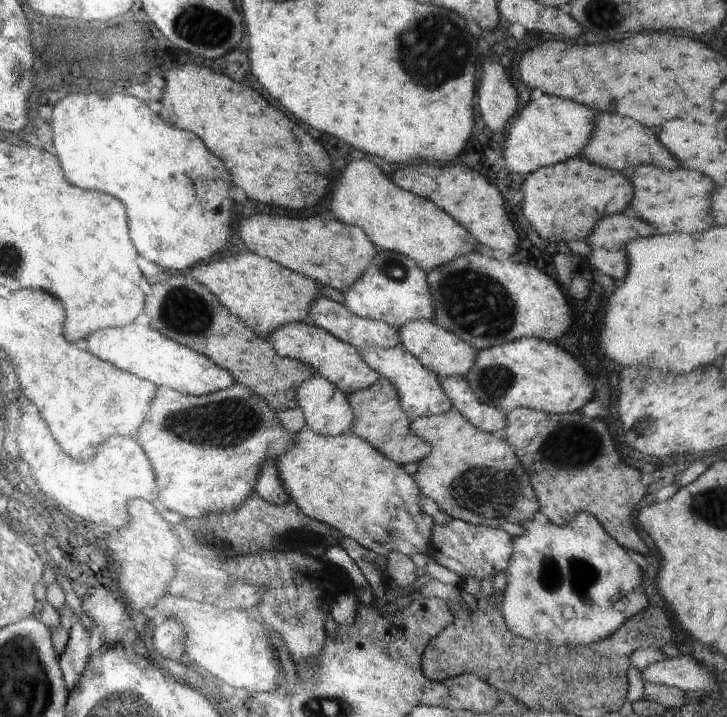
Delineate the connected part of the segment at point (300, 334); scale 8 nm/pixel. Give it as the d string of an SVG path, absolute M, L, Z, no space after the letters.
M305 322L285 324L282 328L277 328L272 332L269 340L280 356L308 364L314 369L314 373L329 380L345 395L356 392L356 390L370 388L382 378L376 370L372 370L362 360L360 352L351 344L342 342L314 324Z

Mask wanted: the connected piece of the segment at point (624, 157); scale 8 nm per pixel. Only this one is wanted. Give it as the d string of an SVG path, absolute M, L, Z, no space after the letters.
M604 112L602 122L600 114L596 114L592 140L588 140L588 144L584 146L582 157L592 164L627 174L638 165L652 165L667 171L680 167L680 164L672 158L672 154L656 140L656 136L648 128L644 128L632 118L624 118L612 112L610 114Z

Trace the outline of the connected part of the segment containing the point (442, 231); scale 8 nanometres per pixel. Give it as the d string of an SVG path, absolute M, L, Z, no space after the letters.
M352 160L344 172L340 172L340 180L330 192L328 208L336 220L360 226L378 248L410 256L424 270L432 270L446 262L450 264L450 260L474 250L476 246L476 240L436 204L400 190L368 160Z

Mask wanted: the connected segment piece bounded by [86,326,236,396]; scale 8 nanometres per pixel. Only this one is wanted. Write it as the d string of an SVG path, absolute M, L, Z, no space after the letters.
M126 326L126 328L102 328L86 338L86 350L100 360L130 372L138 378L146 378L156 386L177 390L193 396L207 395L226 390L234 385L235 378L225 368L214 364L207 356L174 342L152 328Z

